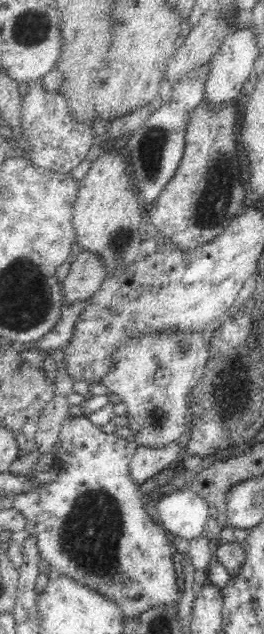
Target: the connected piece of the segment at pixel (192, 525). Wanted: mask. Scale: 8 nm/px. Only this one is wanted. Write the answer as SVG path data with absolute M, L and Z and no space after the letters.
M189 490L163 496L157 502L157 510L165 531L187 541L202 536L209 520L208 503Z

